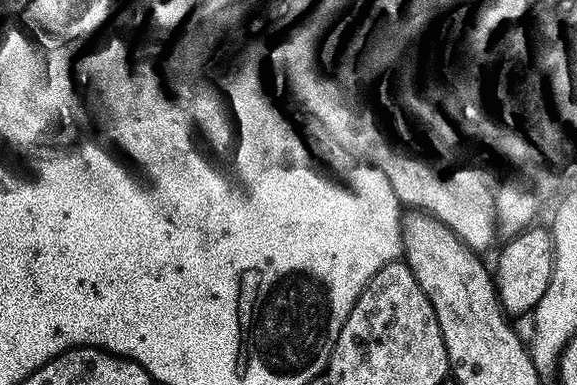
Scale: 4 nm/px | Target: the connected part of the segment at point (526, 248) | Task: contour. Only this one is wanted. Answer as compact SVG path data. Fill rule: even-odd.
M531 225L525 231L511 234L511 239L502 247L498 255L498 268L492 271L498 302L507 316L533 312L544 297L553 273L554 243L545 226Z

